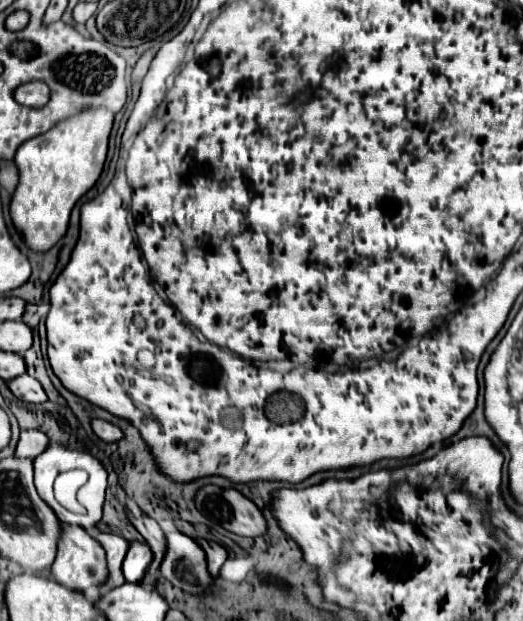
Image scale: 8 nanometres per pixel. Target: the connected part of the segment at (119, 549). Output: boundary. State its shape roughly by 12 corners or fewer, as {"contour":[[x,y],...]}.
{"contour":[[91,530],[91,536],[107,552],[109,582],[99,590],[121,586],[125,582],[121,562],[129,542],[115,534]]}

